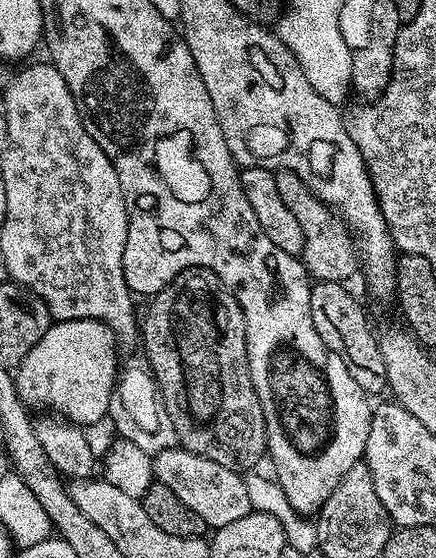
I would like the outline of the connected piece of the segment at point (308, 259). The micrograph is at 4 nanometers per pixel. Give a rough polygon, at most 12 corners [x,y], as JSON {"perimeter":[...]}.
{"perimeter":[[291,171],[277,189],[297,217],[315,281],[360,270],[342,219]]}

